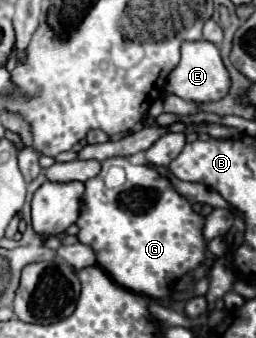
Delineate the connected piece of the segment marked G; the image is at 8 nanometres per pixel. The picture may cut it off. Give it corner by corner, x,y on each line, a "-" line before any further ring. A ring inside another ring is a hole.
110,157
102,163
102,173
90,181
86,181
86,191
82,195
82,211
76,221
78,225
78,241
92,247
96,253
98,265
120,285
134,293
144,293
148,299
162,299
170,293
174,283
186,273
198,269
208,253
206,239
202,235
204,215
194,211
192,203
182,197
168,177
162,177
150,165
134,165
126,157
-
118,165
126,171
126,183
118,189
110,189
104,185
106,171

